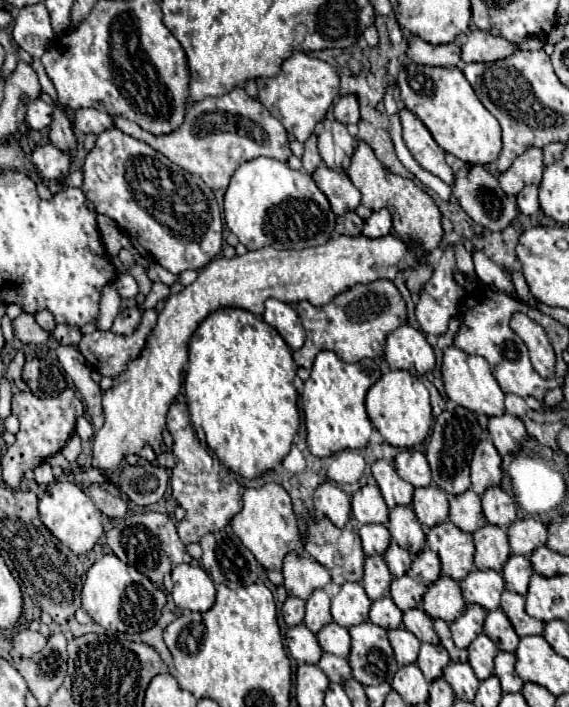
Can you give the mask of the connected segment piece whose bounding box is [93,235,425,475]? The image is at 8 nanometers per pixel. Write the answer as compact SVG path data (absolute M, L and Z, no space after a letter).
M387 235L379 239L337 237L325 245L307 247L303 251L279 251L263 247L259 251L247 251L233 259L213 259L199 271L199 277L183 287L183 291L169 295L165 309L157 317L157 325L151 331L143 351L131 359L123 373L113 381L115 385L103 395L105 425L95 433L93 441L93 467L105 475L117 471L125 455L139 453L145 445L151 445L159 453L161 431L165 429L165 415L181 389L181 373L187 365L189 339L203 319L211 313L227 307L245 309L257 317L263 315L263 303L273 297L283 303L295 305L307 299L313 305L329 303L337 293L357 285L371 283L375 279L395 279L397 269L415 267L423 261L419 247L407 247L401 239Z

